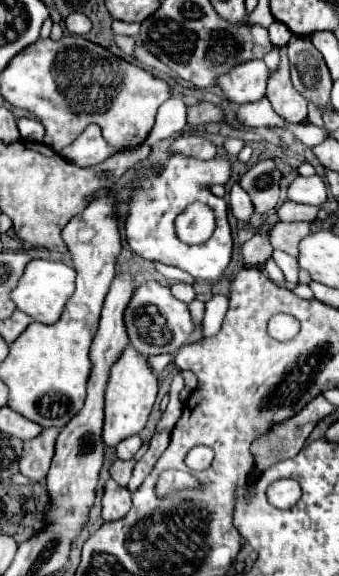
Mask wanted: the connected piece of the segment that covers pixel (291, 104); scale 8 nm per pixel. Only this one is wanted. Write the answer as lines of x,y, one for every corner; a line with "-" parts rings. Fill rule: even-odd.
280,55
280,69
268,81
268,101
272,109
288,123
300,123
306,117
306,99
294,89
288,71
288,57

